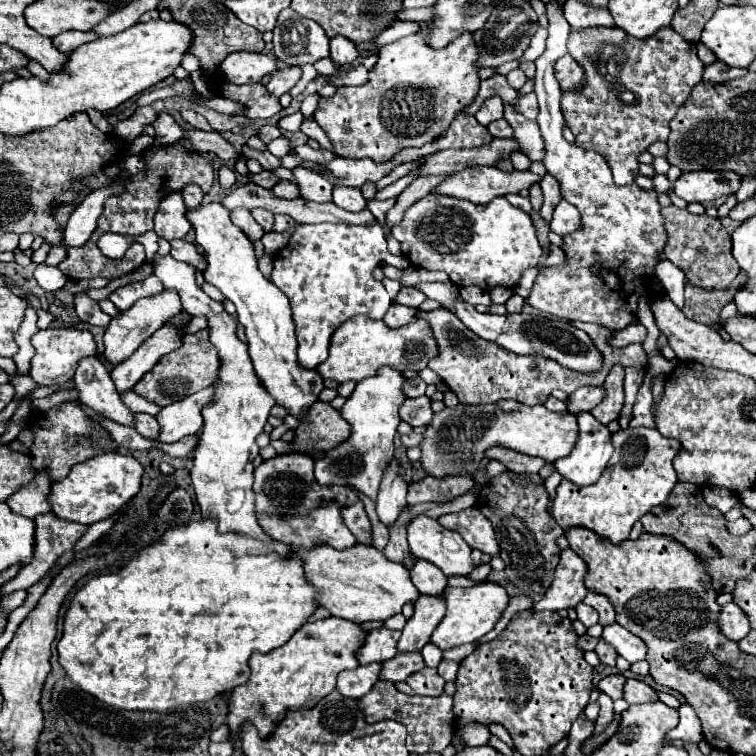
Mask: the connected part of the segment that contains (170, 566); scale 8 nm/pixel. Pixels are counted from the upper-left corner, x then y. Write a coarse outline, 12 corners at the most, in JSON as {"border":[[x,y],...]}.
{"border":[[216,519],[72,599],[60,665],[128,711],[242,685],[314,613]]}

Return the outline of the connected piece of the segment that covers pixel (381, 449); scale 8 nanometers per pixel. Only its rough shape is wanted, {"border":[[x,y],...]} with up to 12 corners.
{"border":[[382,367],[340,409],[348,441],[316,461],[320,485],[376,501],[406,401],[402,371]]}

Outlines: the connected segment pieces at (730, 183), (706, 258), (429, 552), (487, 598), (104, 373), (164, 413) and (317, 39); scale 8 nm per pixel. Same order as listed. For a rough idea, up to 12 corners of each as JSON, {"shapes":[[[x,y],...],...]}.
{"shapes":[[[682,173],[672,189],[688,203],[710,203],[740,189],[736,173]],[[674,205],[664,257],[692,285],[724,289],[740,273],[718,219]],[[428,515],[410,517],[412,555],[468,575],[472,549]],[[490,581],[444,591],[446,615],[432,633],[440,649],[478,641],[508,607]],[[92,355],[72,377],[80,403],[96,413],[134,425],[110,371]],[[206,387],[162,407],[152,445],[174,443],[202,427],[202,407],[212,399]],[[284,9],[274,57],[288,67],[330,57],[330,39],[312,19]]]}

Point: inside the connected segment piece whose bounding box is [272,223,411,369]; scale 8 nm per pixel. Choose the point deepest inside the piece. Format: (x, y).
(325, 270)

